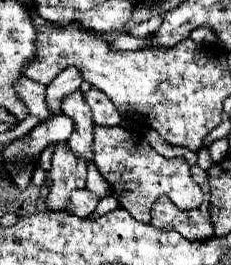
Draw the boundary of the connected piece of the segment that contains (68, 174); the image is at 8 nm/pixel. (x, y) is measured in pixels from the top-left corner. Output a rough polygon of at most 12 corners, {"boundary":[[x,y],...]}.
{"boundary":[[57,142],[49,172],[47,206],[63,208],[75,188],[85,188],[87,162]]}

